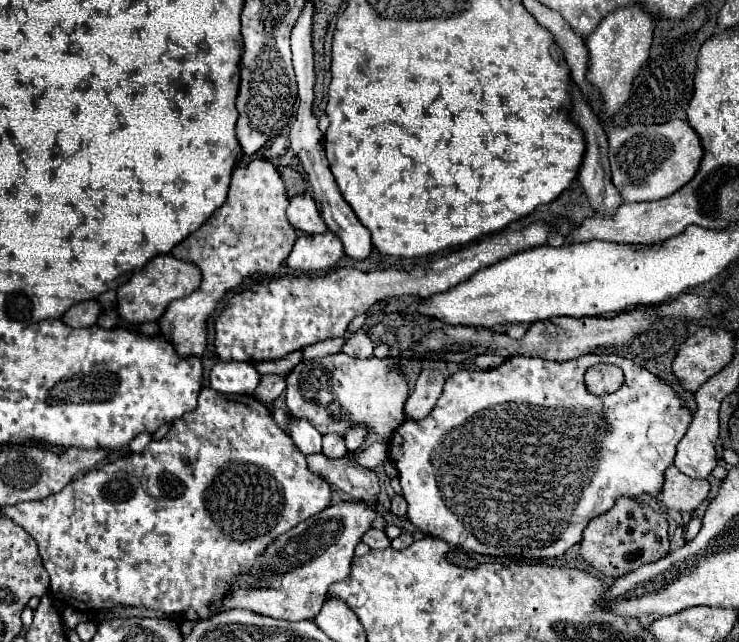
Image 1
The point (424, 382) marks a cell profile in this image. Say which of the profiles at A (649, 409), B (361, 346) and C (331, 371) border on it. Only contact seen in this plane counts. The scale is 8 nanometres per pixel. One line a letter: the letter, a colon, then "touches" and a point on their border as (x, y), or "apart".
A: touches (432, 407)
B: apart
C: touches (404, 407)

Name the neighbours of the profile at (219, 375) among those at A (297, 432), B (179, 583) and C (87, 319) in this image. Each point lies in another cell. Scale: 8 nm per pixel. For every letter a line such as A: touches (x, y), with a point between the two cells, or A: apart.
A: apart
B: touches (228, 393)
C: apart

